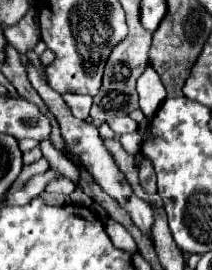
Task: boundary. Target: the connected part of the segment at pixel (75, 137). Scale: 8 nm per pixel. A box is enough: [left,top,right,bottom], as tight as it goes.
[28,64,154,234]

